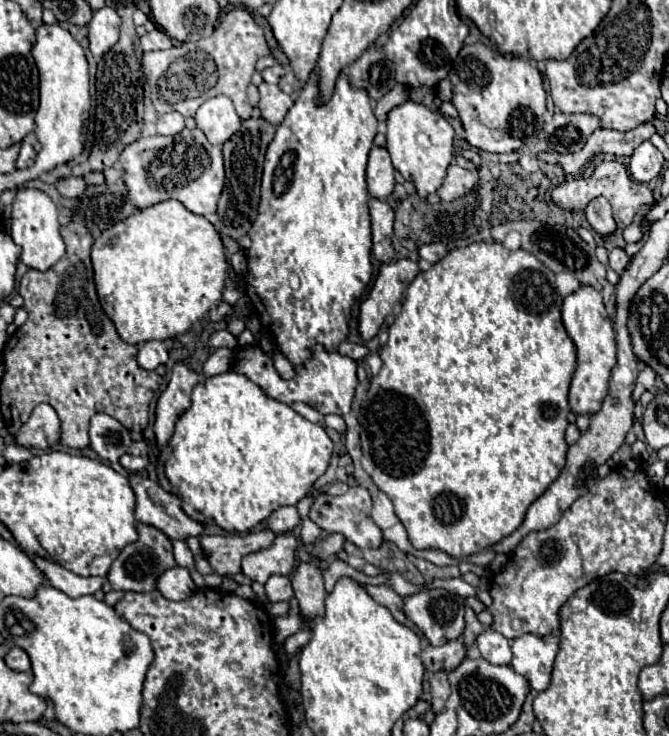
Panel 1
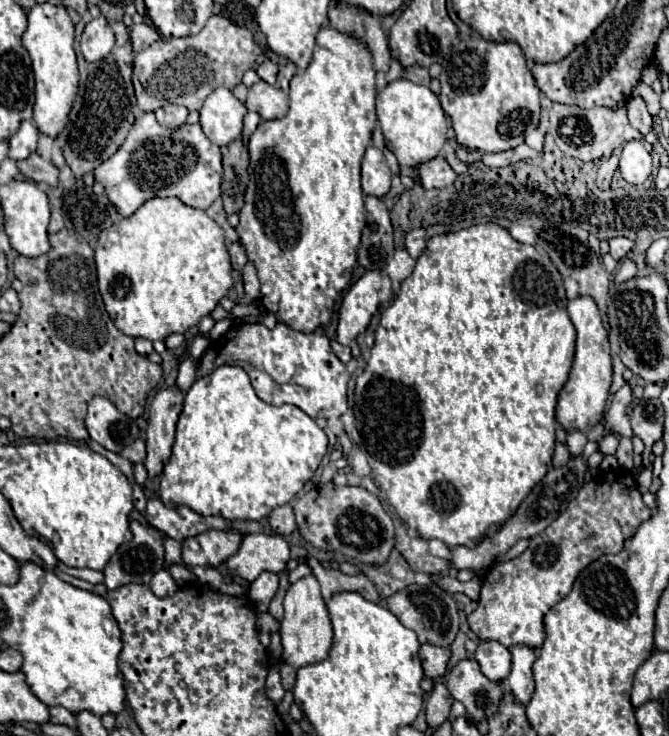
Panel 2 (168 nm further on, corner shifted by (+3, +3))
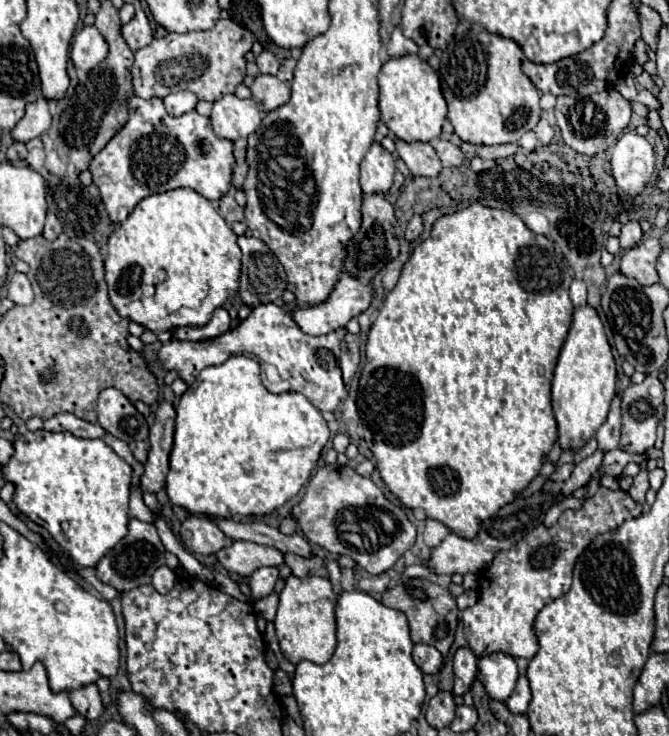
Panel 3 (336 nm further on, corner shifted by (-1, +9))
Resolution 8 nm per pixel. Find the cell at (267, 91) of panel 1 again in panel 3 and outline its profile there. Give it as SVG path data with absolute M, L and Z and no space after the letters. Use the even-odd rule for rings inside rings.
M258 74L250 90L252 90L252 100L256 100L256 104L264 112L270 112L290 100L290 86L280 82L276 76L268 74Z

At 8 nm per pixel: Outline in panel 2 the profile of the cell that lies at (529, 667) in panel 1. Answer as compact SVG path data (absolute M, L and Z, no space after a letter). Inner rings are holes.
M516 644L510 648L512 654L512 672L508 676L508 684L516 702L528 704L534 694L534 672L532 664L536 662L536 650L526 644Z

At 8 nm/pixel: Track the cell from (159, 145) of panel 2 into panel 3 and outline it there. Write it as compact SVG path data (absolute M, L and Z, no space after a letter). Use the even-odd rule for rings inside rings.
M132 96L128 100L126 126L94 156L94 160L90 162L90 174L92 182L100 190L100 198L112 224L122 224L142 198L150 194L168 192L174 188L192 188L212 202L220 200L232 184L232 164L234 164L232 142L218 138L212 132L208 116L200 116L196 110L186 112L182 116L170 116L162 104L162 98L144 100L140 96Z

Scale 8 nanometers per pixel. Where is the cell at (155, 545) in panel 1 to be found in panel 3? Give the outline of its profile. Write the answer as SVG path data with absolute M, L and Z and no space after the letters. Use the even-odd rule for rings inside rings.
M132 518L128 524L128 534L98 560L94 570L100 582L116 588L118 592L130 592L142 584L150 584L154 570L164 564L164 552L164 544L160 542L154 524L146 524Z

